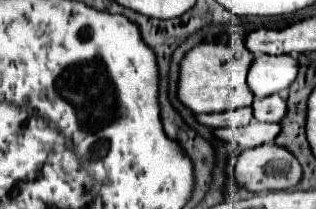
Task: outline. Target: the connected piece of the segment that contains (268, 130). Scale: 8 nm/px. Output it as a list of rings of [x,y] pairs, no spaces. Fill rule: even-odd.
[[[253,122],[253,124],[241,126],[241,128],[219,128],[219,130],[215,130],[215,136],[223,138],[223,140],[231,140],[231,142],[239,144],[241,150],[247,150],[247,148],[261,146],[265,142],[273,142],[279,132],[281,132],[281,124]]]

